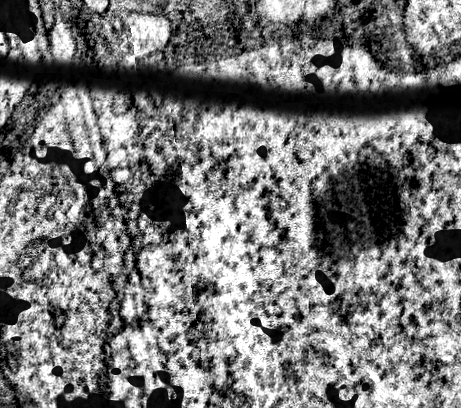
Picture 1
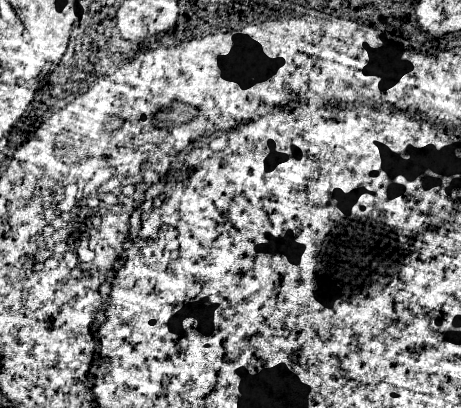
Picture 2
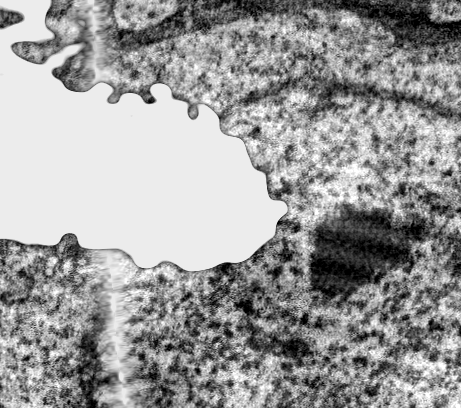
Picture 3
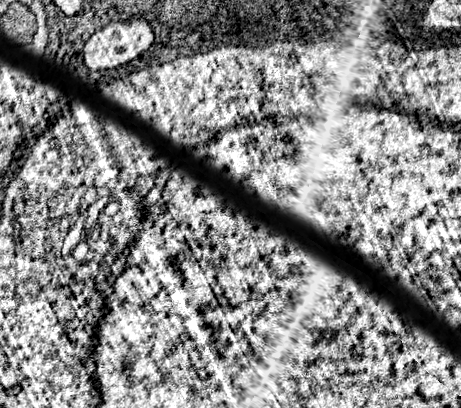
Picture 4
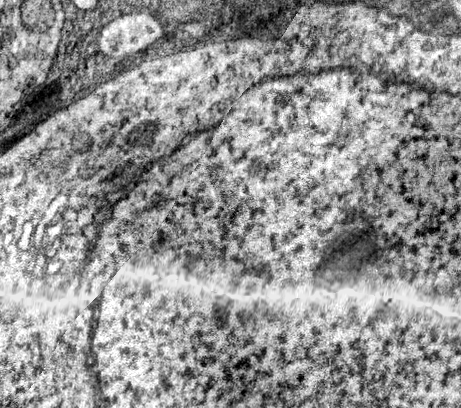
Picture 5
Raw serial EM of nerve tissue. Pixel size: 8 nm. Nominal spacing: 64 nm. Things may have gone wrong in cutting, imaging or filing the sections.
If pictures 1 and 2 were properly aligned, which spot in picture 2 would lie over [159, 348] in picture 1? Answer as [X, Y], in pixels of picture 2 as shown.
[155, 346]

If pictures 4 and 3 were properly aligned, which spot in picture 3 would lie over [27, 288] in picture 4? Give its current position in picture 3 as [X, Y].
[13, 294]

